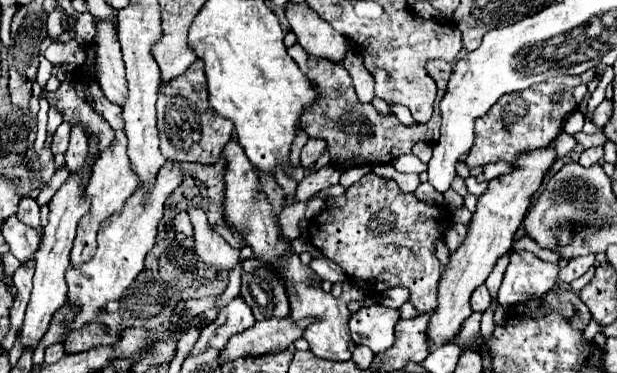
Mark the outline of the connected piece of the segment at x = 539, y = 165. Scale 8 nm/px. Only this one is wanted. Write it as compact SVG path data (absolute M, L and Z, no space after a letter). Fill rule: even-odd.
M548 145L548 149L536 149L536 153L524 153L524 157L516 161L514 165L516 169L508 175L492 179L488 191L478 199L476 213L472 215L472 221L468 225L468 235L464 243L450 255L450 261L442 271L440 289L438 289L438 307L430 319L430 331L428 331L432 345L444 345L446 341L450 341L458 333L462 321L470 317L472 313L470 295L478 285L486 281L496 261L510 251L514 235L522 225L524 213L532 201L532 195L540 187L540 181L554 163L554 159L556 153L552 145Z

